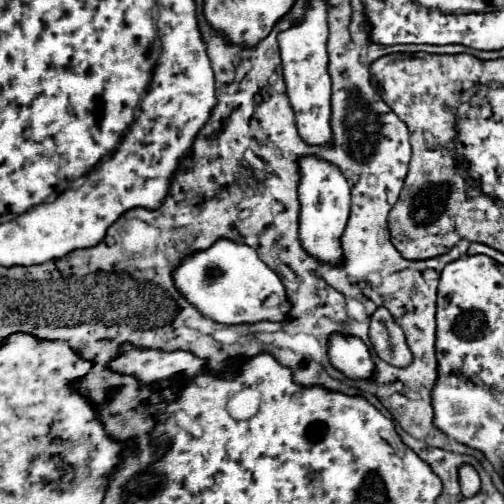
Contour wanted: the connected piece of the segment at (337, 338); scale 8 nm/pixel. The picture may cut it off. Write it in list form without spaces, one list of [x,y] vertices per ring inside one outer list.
[[[332,334],[332,338],[328,338],[328,358],[332,366],[348,378],[370,378],[374,372],[370,352],[356,336],[346,338],[346,334]]]

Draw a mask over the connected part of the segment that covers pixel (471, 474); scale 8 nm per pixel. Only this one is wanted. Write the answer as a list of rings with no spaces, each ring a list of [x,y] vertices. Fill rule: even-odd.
[[[472,466],[460,468],[460,486],[462,486],[462,494],[466,498],[474,496],[480,490],[480,476],[476,474],[476,470]]]

